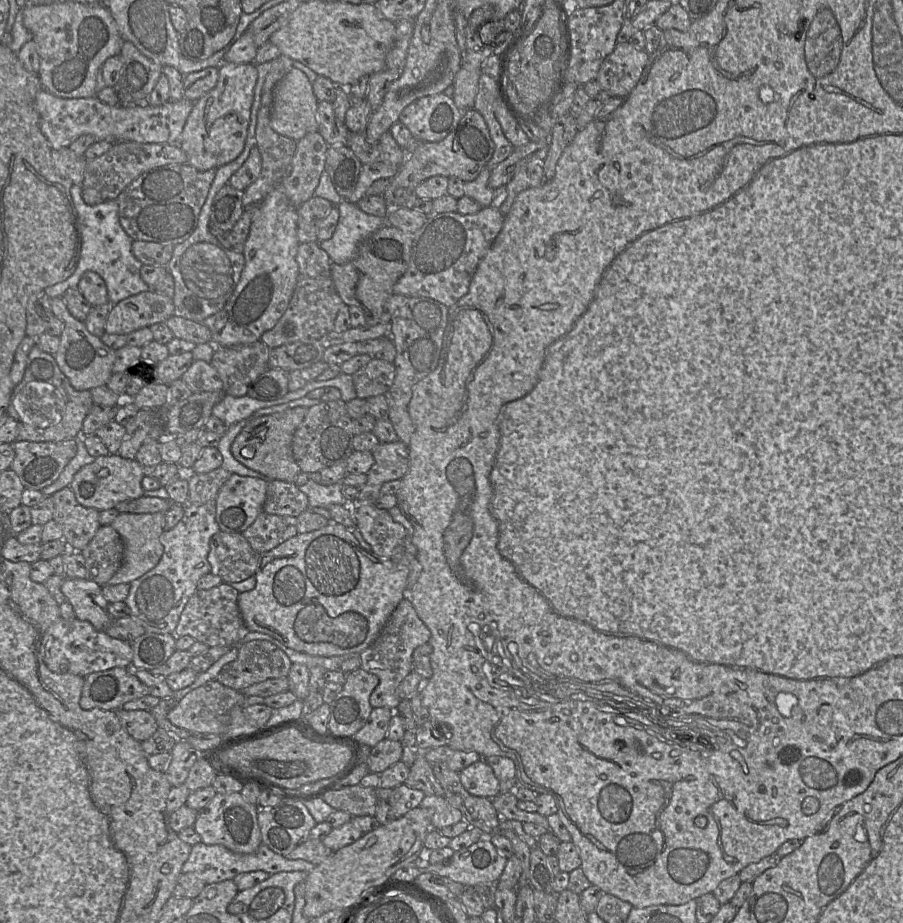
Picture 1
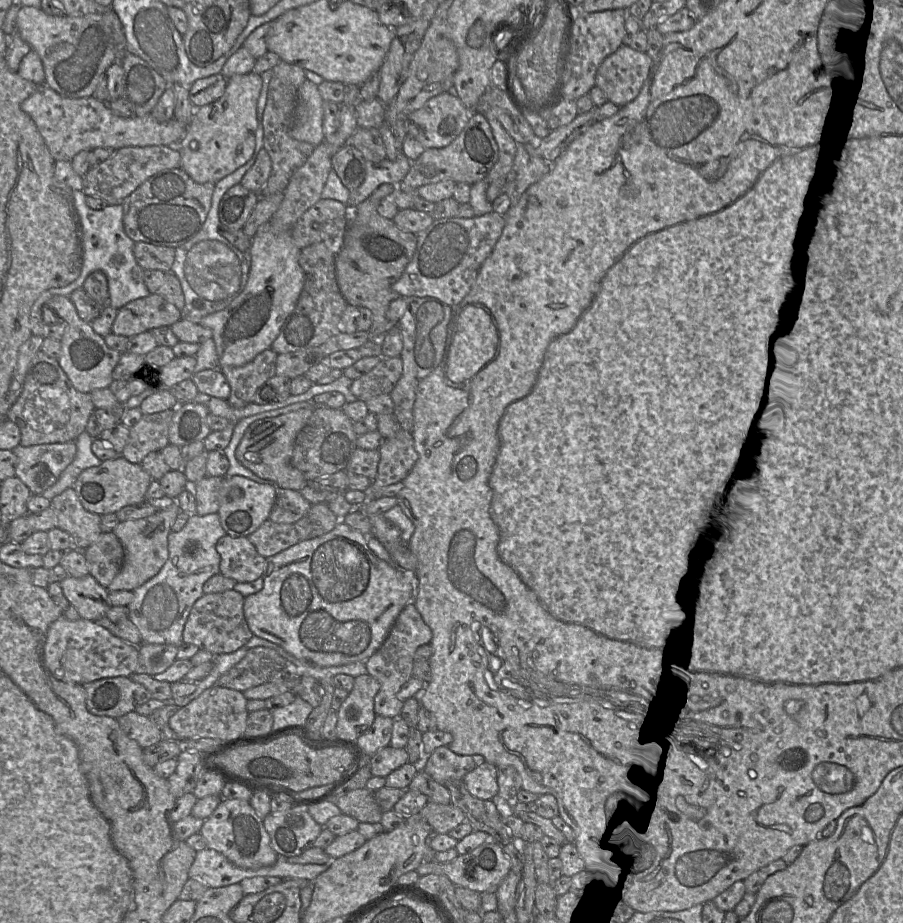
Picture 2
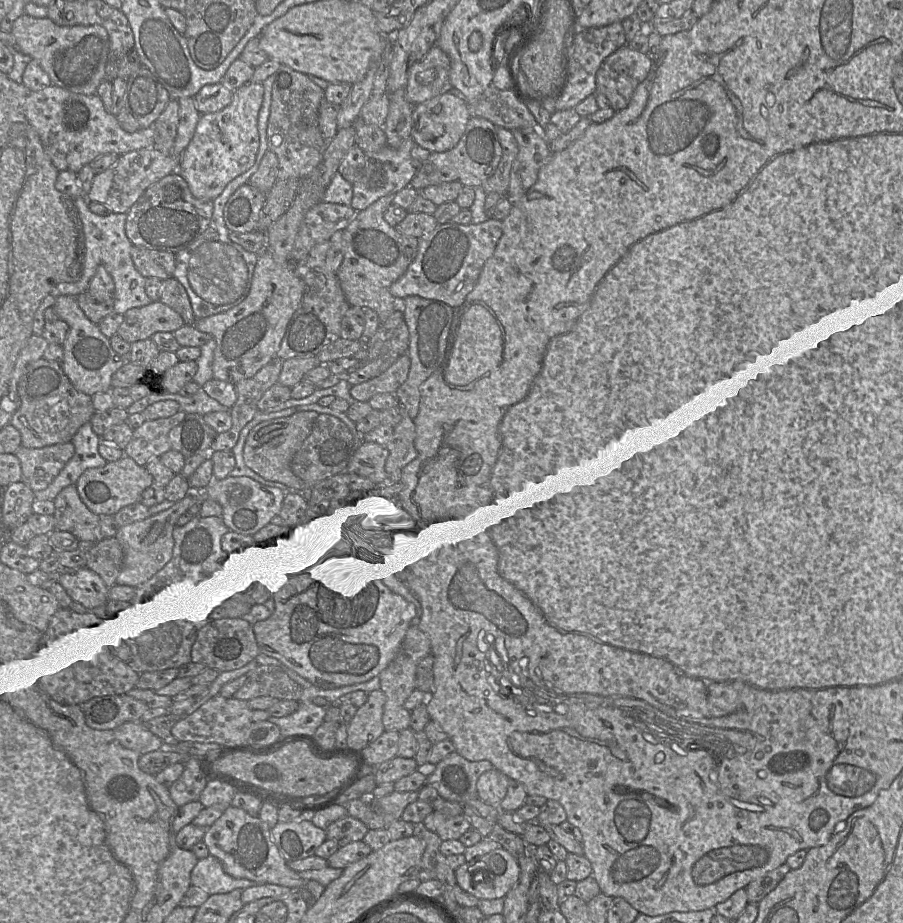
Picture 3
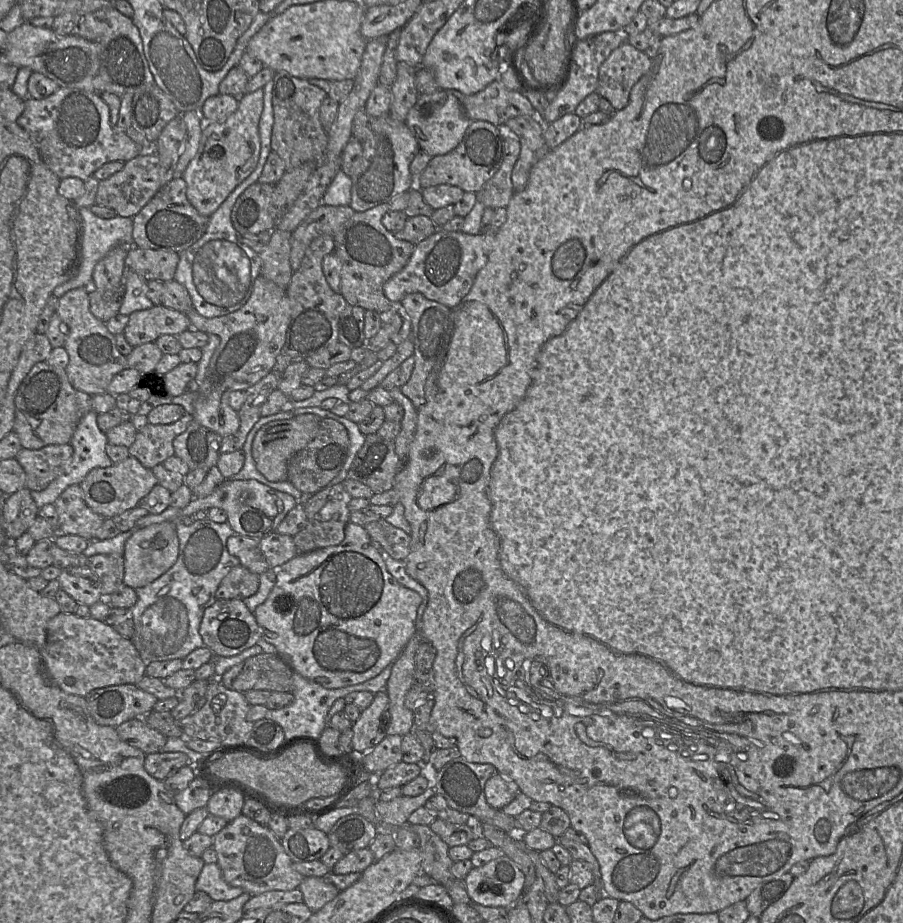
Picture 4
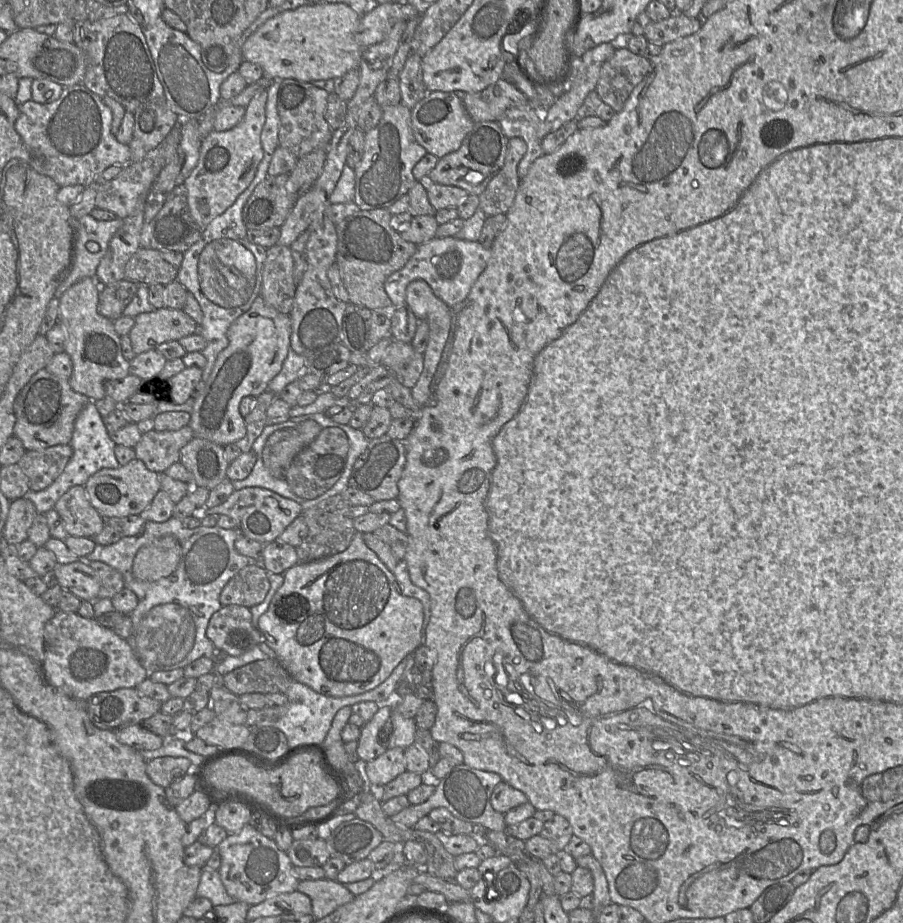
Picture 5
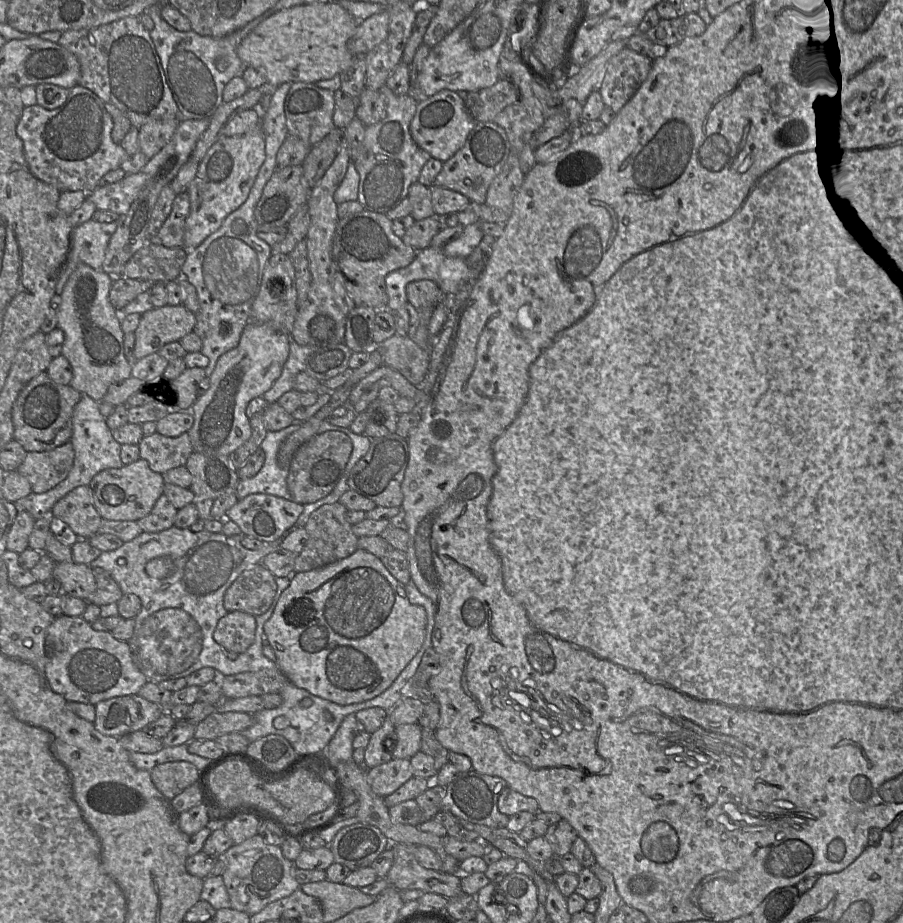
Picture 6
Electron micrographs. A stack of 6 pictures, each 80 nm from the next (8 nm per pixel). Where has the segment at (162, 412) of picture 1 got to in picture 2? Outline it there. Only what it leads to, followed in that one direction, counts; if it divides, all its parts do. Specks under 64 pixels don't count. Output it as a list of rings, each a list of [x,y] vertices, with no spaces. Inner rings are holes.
[[[165,410],[153,414],[142,415],[139,422],[130,428],[129,439],[121,455],[131,463],[141,464],[143,459],[151,452],[161,451],[169,443],[169,428],[174,410]]]

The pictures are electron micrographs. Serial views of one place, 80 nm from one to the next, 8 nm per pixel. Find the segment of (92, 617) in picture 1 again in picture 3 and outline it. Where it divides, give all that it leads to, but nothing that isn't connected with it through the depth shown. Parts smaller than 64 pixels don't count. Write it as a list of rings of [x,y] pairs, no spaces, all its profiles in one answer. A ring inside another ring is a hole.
[[[88,567],[62,569],[59,582],[74,602],[82,604],[88,611],[108,603],[108,590],[102,578]]]

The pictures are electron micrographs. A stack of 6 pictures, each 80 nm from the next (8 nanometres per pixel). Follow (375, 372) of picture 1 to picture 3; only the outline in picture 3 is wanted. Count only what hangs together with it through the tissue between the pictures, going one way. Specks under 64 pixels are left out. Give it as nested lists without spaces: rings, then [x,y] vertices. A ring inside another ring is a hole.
[[[407,354],[401,355],[384,372],[378,376],[351,387],[351,396],[361,402],[369,401],[373,396],[383,393],[395,394],[407,380],[411,360]]]

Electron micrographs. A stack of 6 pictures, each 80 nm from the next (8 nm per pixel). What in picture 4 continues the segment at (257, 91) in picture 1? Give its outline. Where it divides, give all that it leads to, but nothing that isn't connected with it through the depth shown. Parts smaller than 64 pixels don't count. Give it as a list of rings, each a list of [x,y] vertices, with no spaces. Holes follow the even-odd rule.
[[[274,79],[263,87],[264,108],[259,124],[261,152],[257,167],[212,214],[203,236],[191,247],[179,253],[180,261],[174,279],[188,290],[195,310],[207,318],[223,316],[240,309],[250,298],[254,282],[261,274],[262,261],[260,254],[242,242],[241,235],[232,224],[231,212],[237,198],[250,185],[258,181],[267,158],[272,151],[271,136],[274,124],[273,88]]]

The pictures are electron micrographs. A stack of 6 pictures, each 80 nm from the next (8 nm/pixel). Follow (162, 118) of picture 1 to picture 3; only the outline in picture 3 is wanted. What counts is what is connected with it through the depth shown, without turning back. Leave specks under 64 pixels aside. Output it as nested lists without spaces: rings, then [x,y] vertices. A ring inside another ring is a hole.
[[[55,85],[30,92],[24,114],[58,171],[68,170],[78,174],[83,166],[101,155],[115,153],[121,156],[135,150],[154,148],[156,141],[154,126],[133,133],[125,131],[117,118],[106,110],[97,94],[73,93]]]

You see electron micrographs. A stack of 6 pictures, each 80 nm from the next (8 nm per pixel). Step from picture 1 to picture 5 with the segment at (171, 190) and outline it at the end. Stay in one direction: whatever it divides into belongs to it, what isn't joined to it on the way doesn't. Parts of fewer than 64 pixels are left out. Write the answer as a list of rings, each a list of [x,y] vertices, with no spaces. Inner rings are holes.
[[[179,184],[170,192],[155,217],[143,225],[140,234],[140,246],[142,248],[184,253],[201,238],[202,233],[203,229],[191,215],[186,186]]]

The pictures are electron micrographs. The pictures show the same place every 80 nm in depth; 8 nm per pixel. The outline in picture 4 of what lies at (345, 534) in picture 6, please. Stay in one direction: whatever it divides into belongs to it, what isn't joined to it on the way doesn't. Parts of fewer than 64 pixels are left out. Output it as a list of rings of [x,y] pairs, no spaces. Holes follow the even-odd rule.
[[[341,483],[329,485],[307,497],[304,503],[306,526],[293,539],[297,554],[307,554],[322,548],[337,546],[345,538],[345,527],[350,522],[349,503],[352,497]]]

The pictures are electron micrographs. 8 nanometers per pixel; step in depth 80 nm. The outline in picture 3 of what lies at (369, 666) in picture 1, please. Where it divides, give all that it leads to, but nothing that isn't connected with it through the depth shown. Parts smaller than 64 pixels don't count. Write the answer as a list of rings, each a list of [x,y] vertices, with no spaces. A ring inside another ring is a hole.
[[[421,617],[413,618],[395,656],[387,667],[380,672],[380,688],[384,692],[386,701],[383,711],[383,725],[387,731],[401,731],[410,728],[411,711],[405,707],[405,701],[415,687],[417,664],[430,650],[430,639],[424,631]]]

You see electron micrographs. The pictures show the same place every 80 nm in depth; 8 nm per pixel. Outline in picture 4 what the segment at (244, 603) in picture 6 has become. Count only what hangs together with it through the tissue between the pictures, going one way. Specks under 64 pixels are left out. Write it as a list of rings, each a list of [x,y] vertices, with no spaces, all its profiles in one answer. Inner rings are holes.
[[[239,565],[232,568],[216,590],[217,599],[244,600],[259,589],[260,576]]]

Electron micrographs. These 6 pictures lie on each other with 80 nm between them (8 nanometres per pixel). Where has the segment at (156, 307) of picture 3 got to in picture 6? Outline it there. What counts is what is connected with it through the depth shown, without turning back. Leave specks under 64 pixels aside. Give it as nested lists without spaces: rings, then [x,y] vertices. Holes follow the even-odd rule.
[[[165,305],[141,314],[140,323],[134,332],[135,358],[158,353],[164,345],[180,341],[194,332],[196,322],[196,315],[184,305]]]

